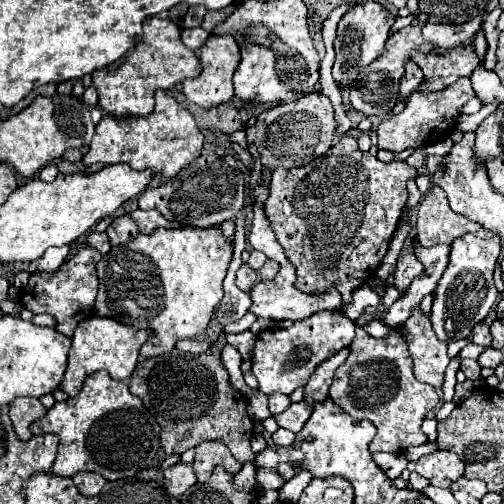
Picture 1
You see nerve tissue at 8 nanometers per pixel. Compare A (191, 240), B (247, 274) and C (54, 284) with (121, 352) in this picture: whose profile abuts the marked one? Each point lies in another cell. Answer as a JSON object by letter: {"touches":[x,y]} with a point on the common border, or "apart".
{"A":{"touches":[129,326]},"B":"apart","C":{"touches":[79,322]}}

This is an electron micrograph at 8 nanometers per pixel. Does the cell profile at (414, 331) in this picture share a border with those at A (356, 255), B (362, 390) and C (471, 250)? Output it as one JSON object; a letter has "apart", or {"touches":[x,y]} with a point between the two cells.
{"A":"apart","B":{"touches":[413,367]},"C":{"touches":[435,332]}}

